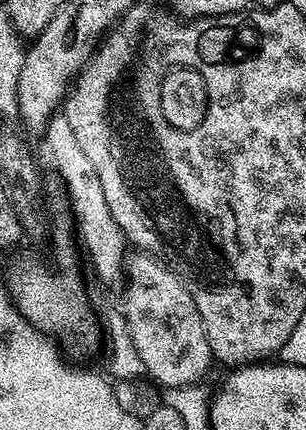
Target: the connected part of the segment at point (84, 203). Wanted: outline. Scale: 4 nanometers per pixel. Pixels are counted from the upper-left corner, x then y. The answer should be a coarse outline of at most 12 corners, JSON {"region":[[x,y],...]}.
{"region":[[67,118],[41,138],[67,181],[94,277],[125,282],[129,243]]}

